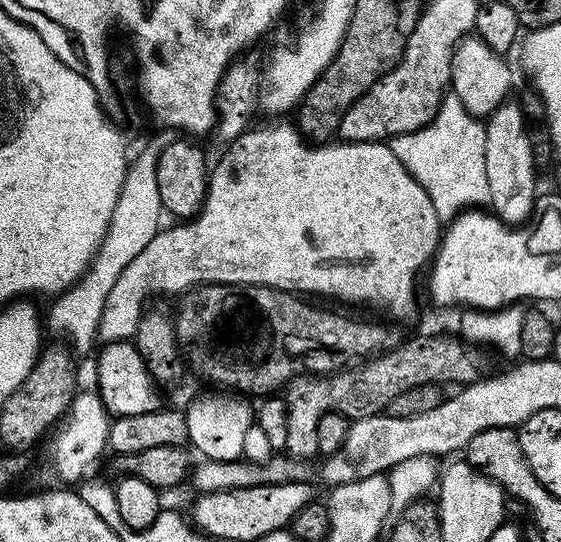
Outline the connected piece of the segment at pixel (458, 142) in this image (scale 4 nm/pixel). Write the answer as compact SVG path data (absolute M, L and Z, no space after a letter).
M449 95L437 108L437 114L433 116L429 125L424 125L422 129L414 133L400 133L398 137L388 138L387 144L395 155L395 159L399 159L399 163L403 163L403 167L407 167L409 174L417 180L419 187L427 191L431 204L435 207L437 218L443 223L448 223L460 213L489 205L484 137L484 124L478 118L473 117L467 111L467 107L459 103L457 97Z

